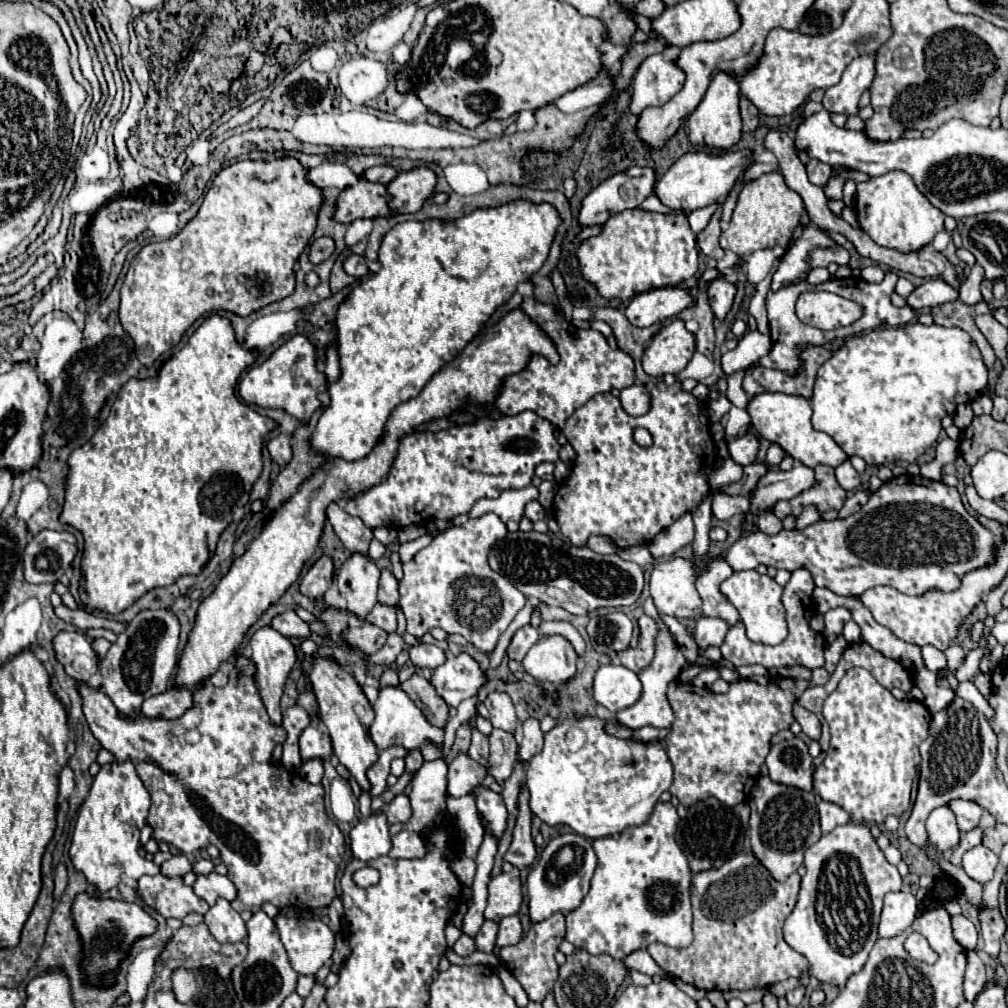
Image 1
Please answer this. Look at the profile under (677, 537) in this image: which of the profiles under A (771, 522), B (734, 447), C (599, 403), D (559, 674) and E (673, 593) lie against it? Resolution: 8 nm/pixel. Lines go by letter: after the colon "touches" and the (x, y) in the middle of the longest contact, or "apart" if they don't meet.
A: apart
B: apart
C: touches (666, 528)
D: apart
E: touches (665, 558)

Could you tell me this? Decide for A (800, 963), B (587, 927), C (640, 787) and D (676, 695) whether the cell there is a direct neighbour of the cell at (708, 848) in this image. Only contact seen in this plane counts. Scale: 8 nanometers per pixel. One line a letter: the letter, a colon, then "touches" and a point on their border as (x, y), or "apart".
A: touches (719, 866)
B: touches (681, 849)
C: apart
D: touches (719, 801)

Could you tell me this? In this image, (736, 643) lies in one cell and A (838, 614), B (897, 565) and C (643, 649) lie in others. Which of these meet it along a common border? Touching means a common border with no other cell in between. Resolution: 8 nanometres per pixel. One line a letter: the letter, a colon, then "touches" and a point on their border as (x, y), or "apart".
A: touches (823, 638)
B: touches (807, 571)
C: apart

